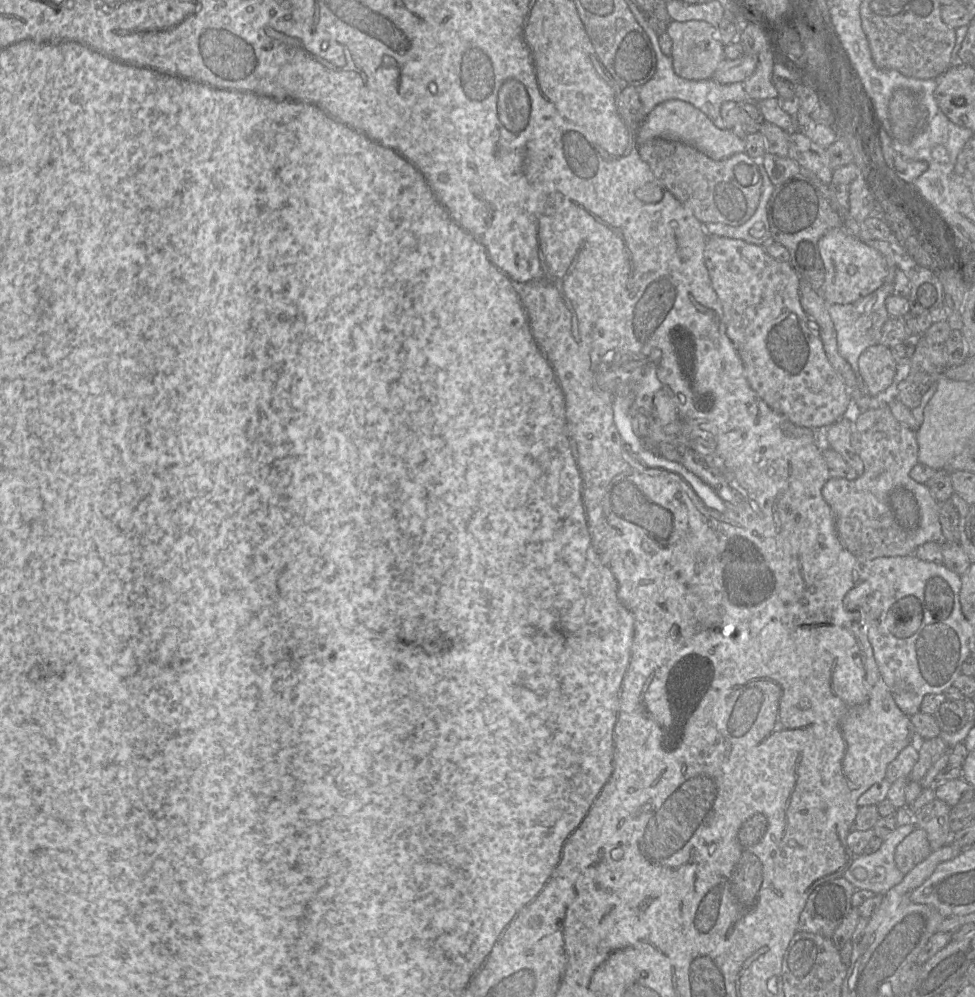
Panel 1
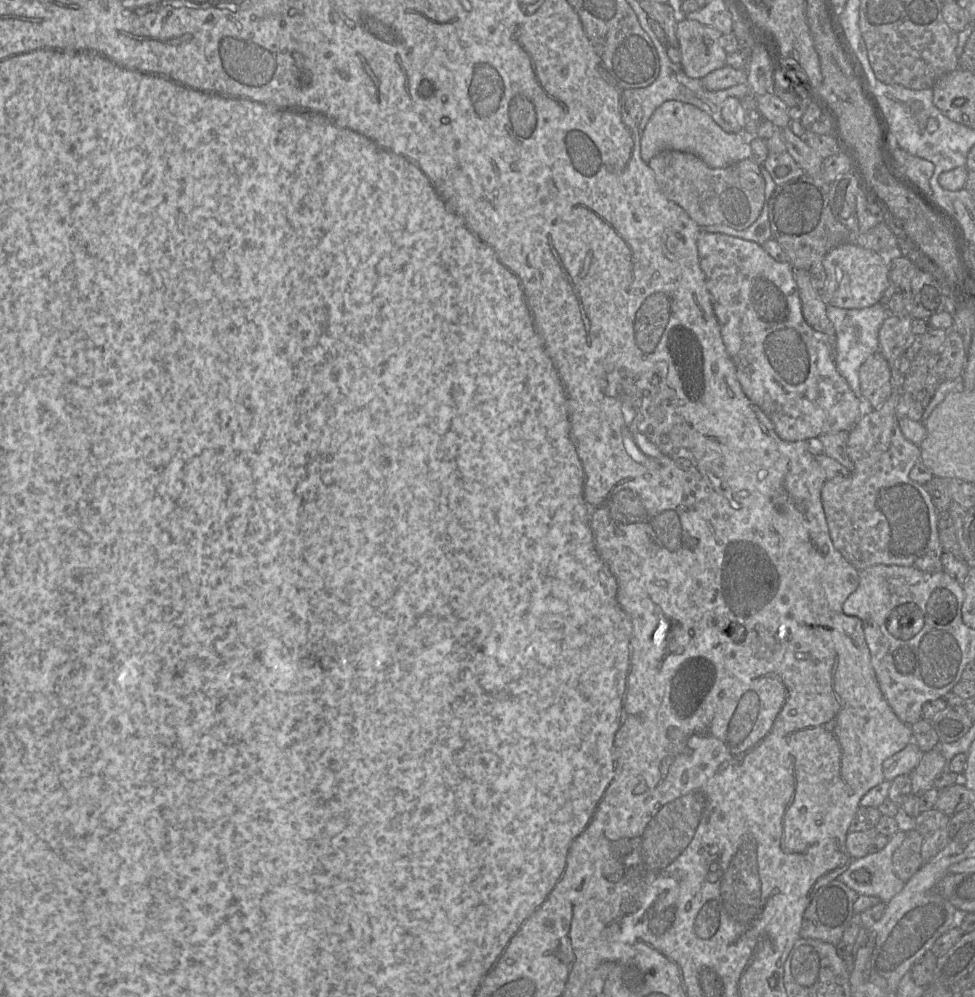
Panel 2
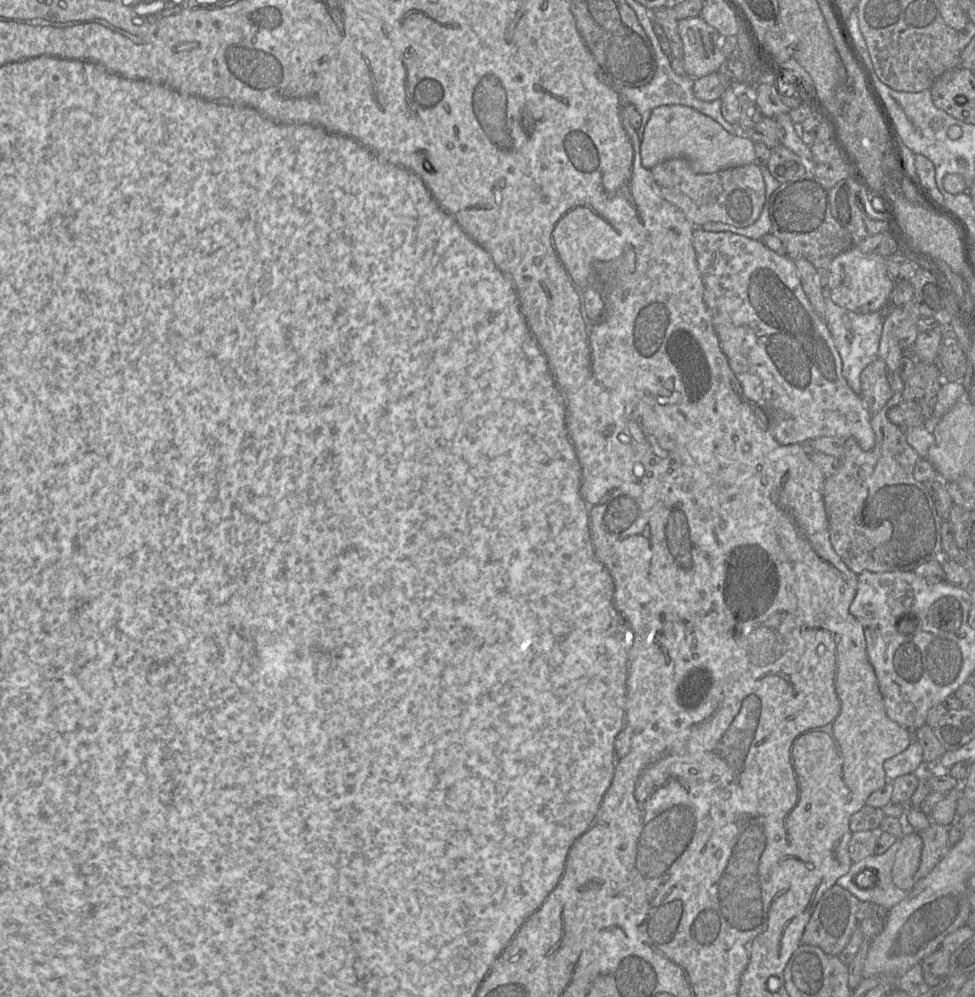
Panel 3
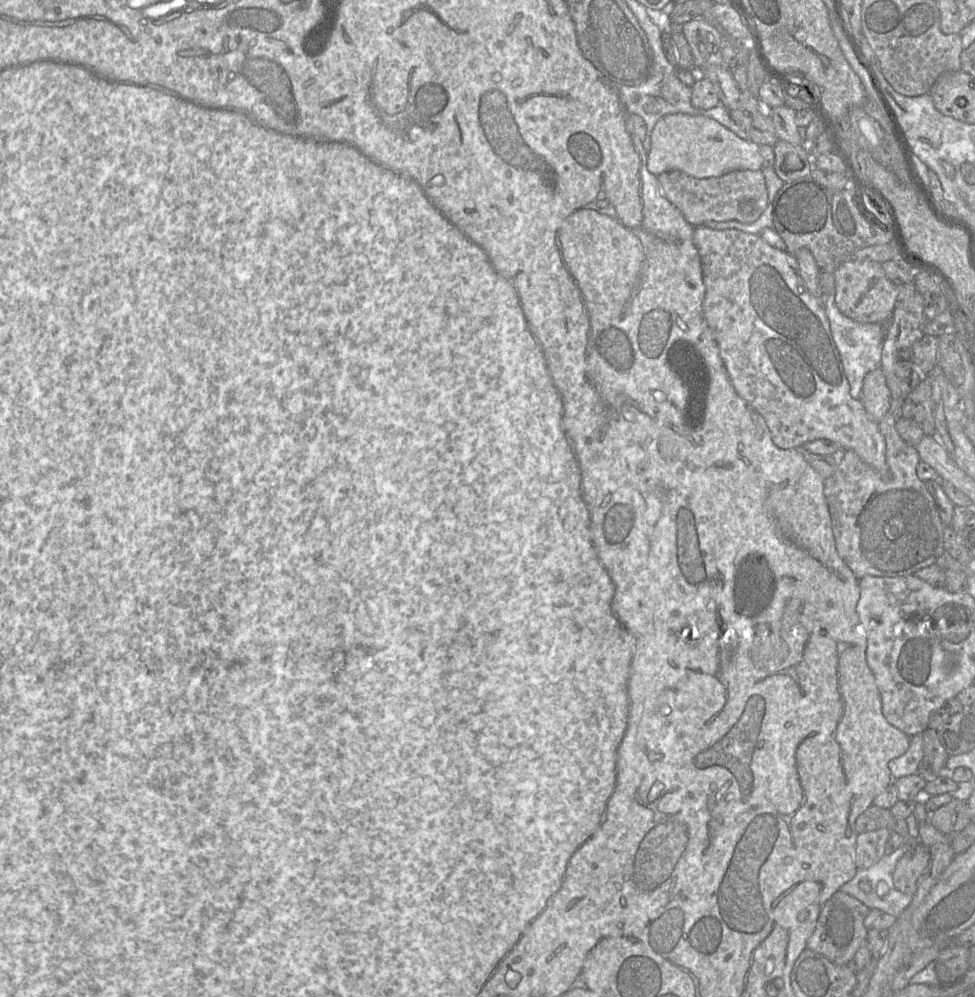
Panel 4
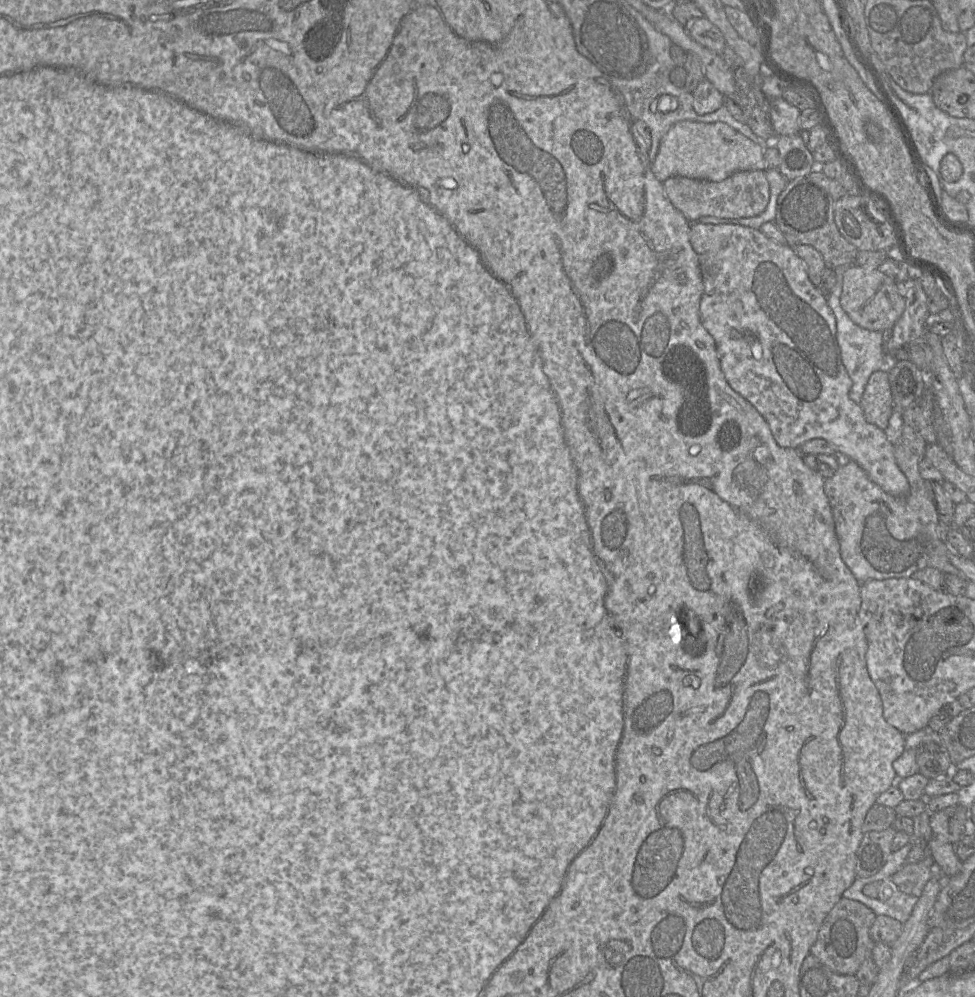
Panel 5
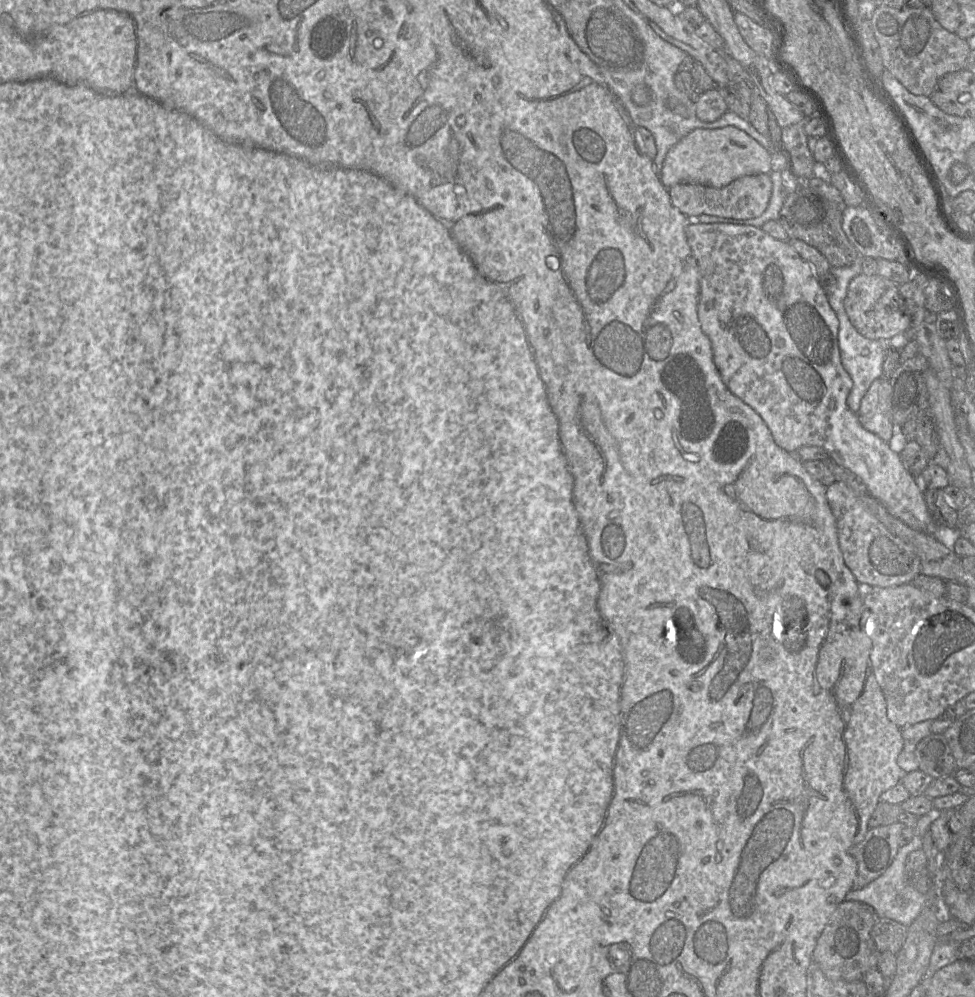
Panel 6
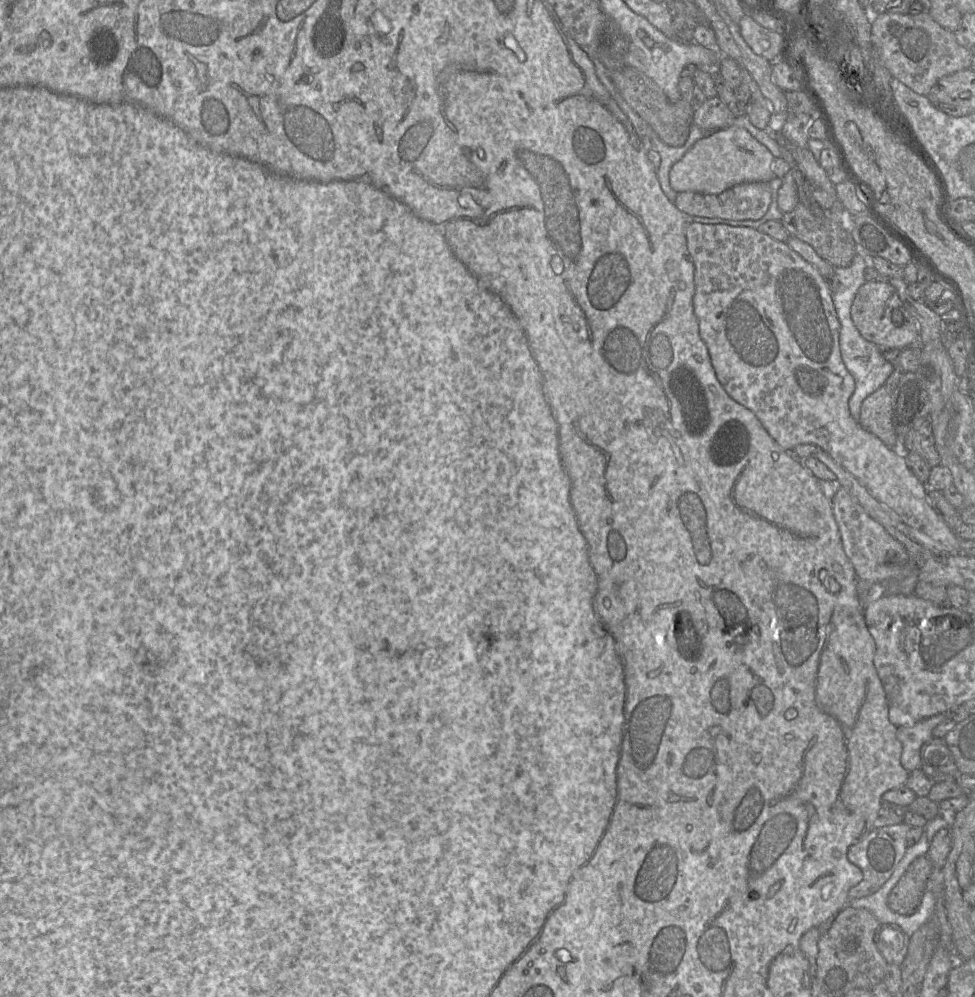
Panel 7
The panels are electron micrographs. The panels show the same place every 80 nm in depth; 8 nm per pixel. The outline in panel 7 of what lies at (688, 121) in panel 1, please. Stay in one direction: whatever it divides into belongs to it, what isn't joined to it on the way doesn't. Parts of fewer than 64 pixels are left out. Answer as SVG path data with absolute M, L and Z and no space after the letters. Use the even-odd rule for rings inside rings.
M732 125L705 132L706 135L671 167L669 181L677 193L719 194L740 183L770 181L775 177L772 171L775 157L746 129Z

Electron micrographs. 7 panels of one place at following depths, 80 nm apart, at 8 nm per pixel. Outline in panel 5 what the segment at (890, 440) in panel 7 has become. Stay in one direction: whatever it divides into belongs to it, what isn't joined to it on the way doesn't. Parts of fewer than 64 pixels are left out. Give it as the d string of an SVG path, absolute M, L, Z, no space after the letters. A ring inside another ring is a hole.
M886 370L873 372L859 404L867 422L885 430L893 413L892 393Z

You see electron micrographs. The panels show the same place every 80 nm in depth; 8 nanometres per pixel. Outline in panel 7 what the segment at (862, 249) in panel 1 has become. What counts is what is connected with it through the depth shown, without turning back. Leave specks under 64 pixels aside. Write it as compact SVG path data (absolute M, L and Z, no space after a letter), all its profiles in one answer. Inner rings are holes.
M887 279L866 281L858 289L851 306L851 318L861 336L880 349L904 349L919 342L917 320L905 309Z

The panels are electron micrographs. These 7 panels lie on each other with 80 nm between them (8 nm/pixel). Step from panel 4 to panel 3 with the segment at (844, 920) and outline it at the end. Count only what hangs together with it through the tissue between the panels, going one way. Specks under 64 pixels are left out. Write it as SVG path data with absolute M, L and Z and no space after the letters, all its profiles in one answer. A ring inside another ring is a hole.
M838 884L829 888L815 907L802 935L802 943L817 946L825 953L839 956L859 926L857 912L861 902Z

